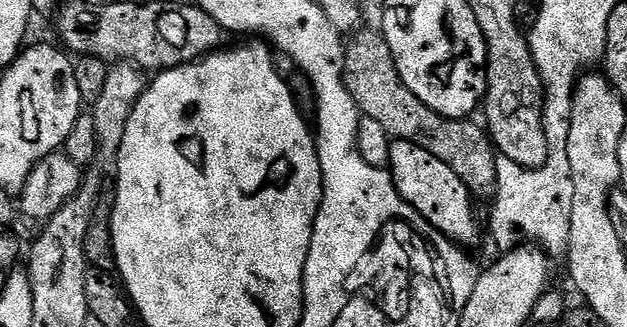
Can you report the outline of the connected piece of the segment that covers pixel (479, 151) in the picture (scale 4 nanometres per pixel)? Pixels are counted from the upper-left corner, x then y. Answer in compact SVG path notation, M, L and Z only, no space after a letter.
M380 31L360 32L352 37L353 41L348 41L345 49L345 85L362 117L375 118L393 140L415 142L415 146L423 146L423 150L435 154L439 162L447 162L474 197L492 197L497 191L498 153L488 131L480 123L472 124L474 121L469 118L449 120L419 102L419 98L407 90L384 35Z

